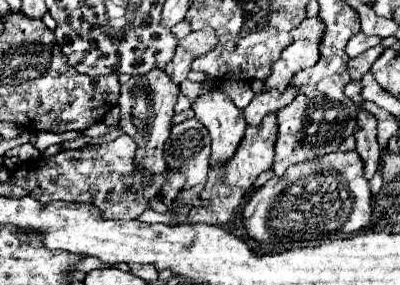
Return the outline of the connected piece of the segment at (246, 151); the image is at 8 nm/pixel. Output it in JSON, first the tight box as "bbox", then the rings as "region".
{"bbox":[188,113,278,225],"region":[[[276,113],[266,115],[266,119],[262,119],[260,127],[246,127],[244,139],[238,145],[238,151],[226,161],[220,163],[218,167],[210,167],[208,173],[208,183],[202,189],[202,199],[208,201],[208,205],[200,207],[200,209],[192,209],[190,213],[190,221],[188,223],[206,223],[206,225],[222,225],[228,223],[230,219],[234,219],[238,215],[238,211],[244,205],[246,193],[250,193],[250,185],[256,181],[256,177],[262,171],[272,169],[272,161],[274,161],[274,143],[276,143],[276,135],[278,135],[278,123],[276,123]]]}

